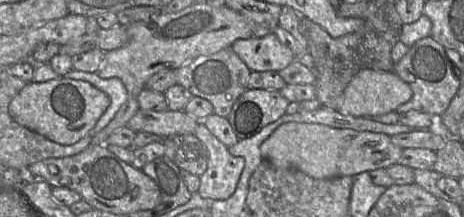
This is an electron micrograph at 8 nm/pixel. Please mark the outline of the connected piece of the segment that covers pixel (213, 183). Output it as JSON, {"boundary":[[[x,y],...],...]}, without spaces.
{"boundary":[[[198,121],[195,136],[204,144],[208,152],[206,171],[200,176],[199,195],[213,200],[226,200],[236,190],[245,166],[243,157],[235,157],[205,126]]]}

